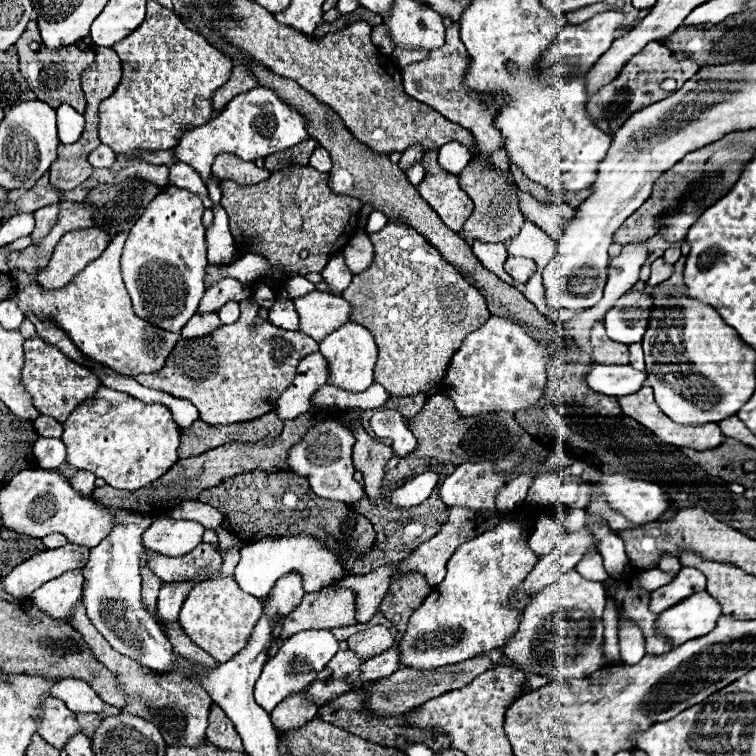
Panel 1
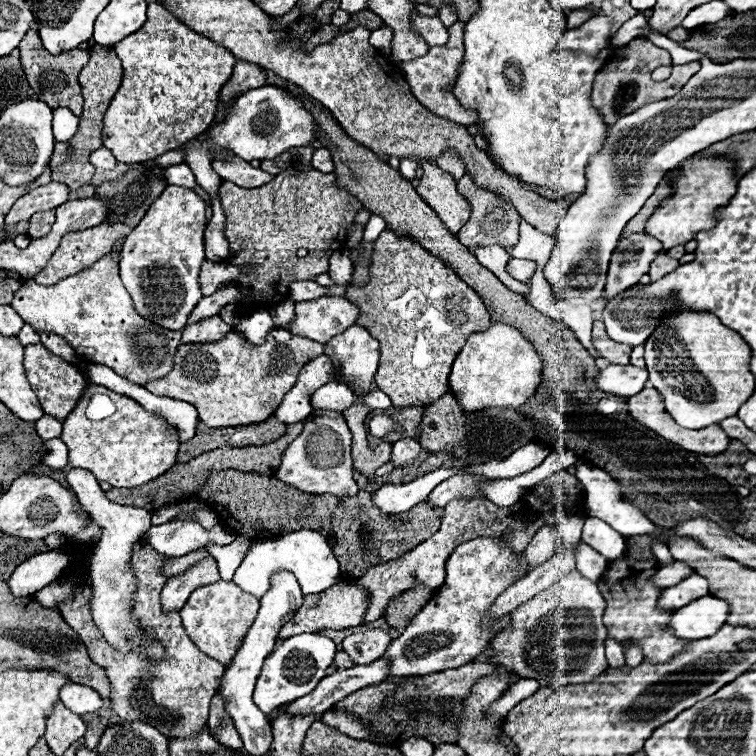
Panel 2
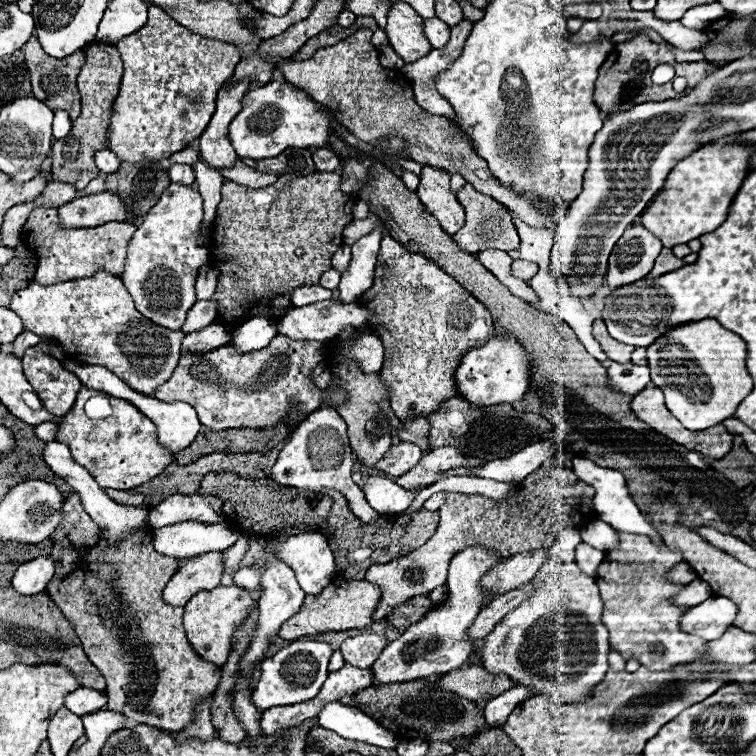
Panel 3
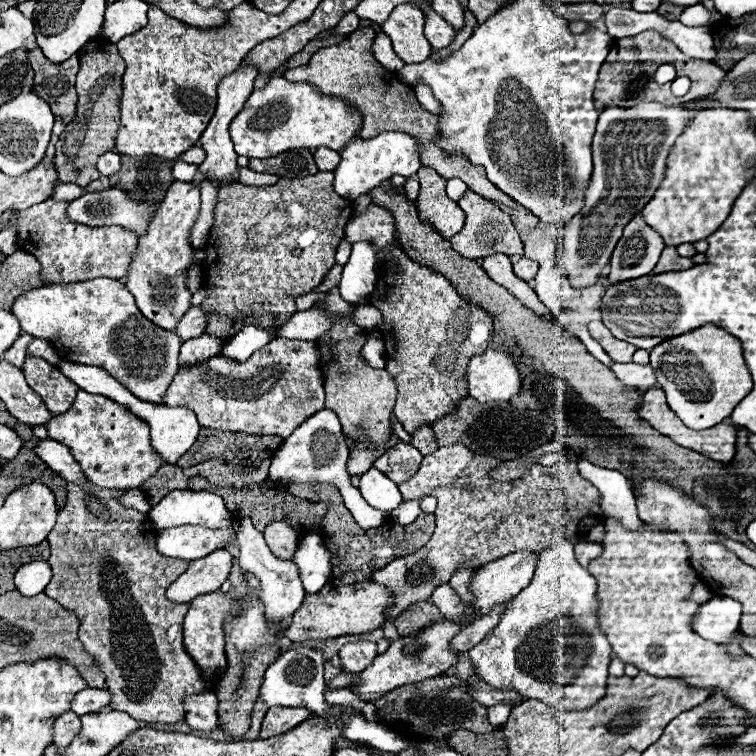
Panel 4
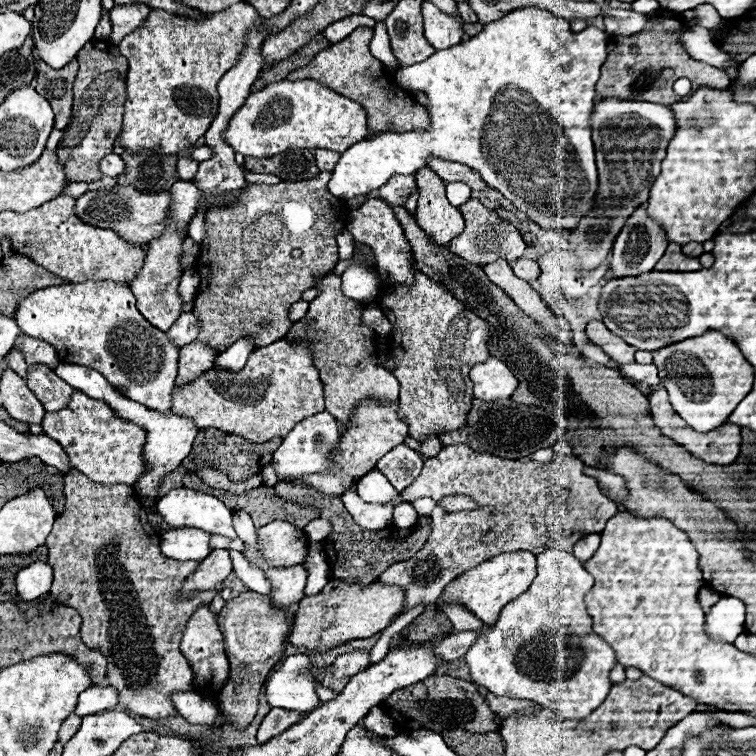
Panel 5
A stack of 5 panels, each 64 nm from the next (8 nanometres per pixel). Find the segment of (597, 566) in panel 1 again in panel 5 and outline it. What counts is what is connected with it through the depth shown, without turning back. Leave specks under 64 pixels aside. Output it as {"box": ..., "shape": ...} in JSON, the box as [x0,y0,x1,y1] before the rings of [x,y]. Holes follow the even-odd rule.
{"box":[574,534,596,562],"shape":[[[588,534],[584,536],[580,542],[576,542],[574,546],[574,556],[580,560],[580,562],[586,562],[588,556],[592,556],[596,552],[596,534]]]}

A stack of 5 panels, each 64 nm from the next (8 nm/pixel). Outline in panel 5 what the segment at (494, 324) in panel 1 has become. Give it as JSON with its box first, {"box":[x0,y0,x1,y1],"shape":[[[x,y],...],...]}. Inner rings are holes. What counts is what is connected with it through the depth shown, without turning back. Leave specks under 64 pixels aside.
{"box":[470,356,518,402],"shape":[[[492,356],[484,364],[476,364],[470,370],[470,378],[474,384],[474,396],[484,402],[510,398],[518,386],[518,380],[508,366]]]}

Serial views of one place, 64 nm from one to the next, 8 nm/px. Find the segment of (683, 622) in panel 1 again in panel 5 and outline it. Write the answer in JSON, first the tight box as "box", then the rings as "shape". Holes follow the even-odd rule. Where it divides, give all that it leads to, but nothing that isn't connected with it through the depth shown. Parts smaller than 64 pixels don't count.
{"box":[706,596,746,642],"shape":[[[724,596],[706,616],[706,630],[714,638],[732,642],[738,634],[744,632],[746,604],[740,598]]]}

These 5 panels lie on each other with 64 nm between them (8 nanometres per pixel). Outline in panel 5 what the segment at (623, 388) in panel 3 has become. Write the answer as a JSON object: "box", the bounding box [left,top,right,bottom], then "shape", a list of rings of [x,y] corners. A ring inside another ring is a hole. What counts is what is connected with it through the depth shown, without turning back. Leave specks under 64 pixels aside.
{"box":[618,364,660,386],"shape":[[[632,364],[632,366],[618,366],[618,370],[622,372],[622,376],[630,378],[630,380],[638,380],[644,382],[646,386],[656,386],[660,384],[658,378],[658,368],[654,364]]]}

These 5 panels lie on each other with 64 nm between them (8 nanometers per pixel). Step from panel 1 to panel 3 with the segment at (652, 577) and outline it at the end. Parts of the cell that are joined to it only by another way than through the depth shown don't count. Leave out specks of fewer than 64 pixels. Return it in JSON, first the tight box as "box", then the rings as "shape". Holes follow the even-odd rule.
{"box":[670,562,696,584],"shape":[[[684,562],[684,564],[680,564],[680,566],[676,566],[672,572],[670,572],[670,580],[672,582],[680,582],[680,584],[688,584],[688,582],[692,582],[696,578],[696,572]]]}

